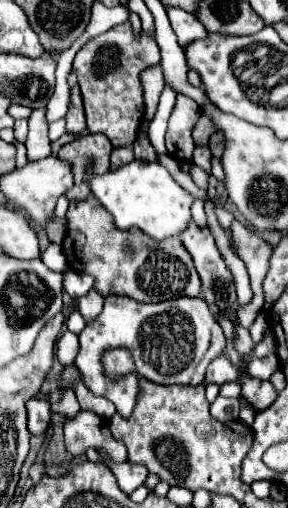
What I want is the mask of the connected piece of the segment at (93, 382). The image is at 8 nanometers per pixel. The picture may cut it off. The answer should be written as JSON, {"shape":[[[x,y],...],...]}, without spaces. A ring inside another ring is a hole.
{"shape":[[[106,296],[104,310],[98,318],[90,320],[86,328],[80,334],[80,354],[76,358],[76,366],[82,370],[86,378],[86,386],[96,394],[104,396],[110,402],[114,402],[116,410],[120,416],[130,416],[136,404],[136,376],[144,376],[148,380],[154,380],[158,384],[182,384],[197,386],[203,384],[206,370],[210,362],[220,356],[226,348],[226,336],[220,328],[220,324],[212,318],[212,312],[208,310],[208,304],[202,298],[174,298],[174,300],[164,300],[158,304],[144,304],[130,300],[126,296]],[[112,348],[126,348],[136,366],[136,374],[126,374],[122,378],[108,378],[102,366],[102,354]]]}

